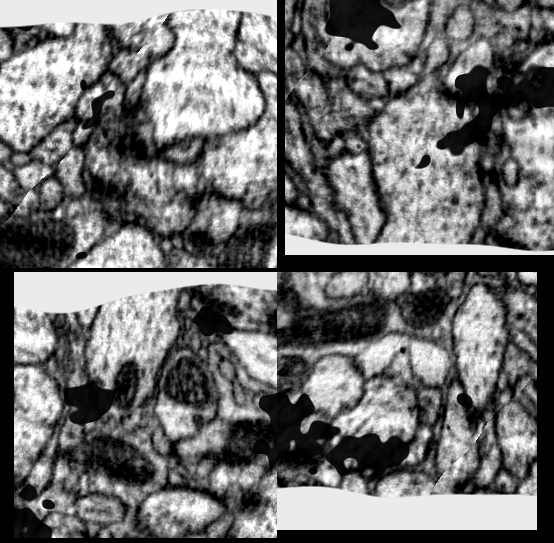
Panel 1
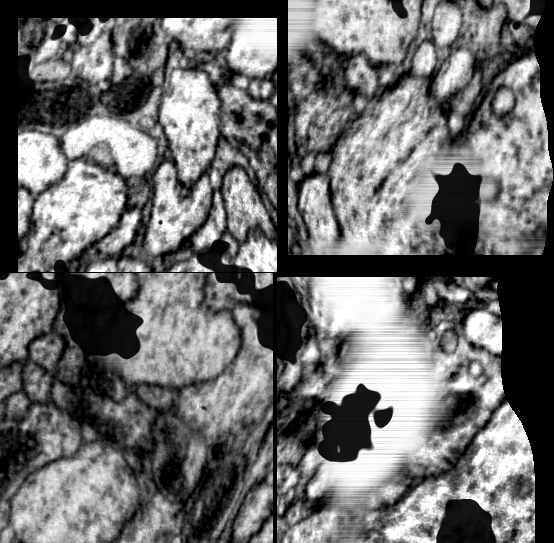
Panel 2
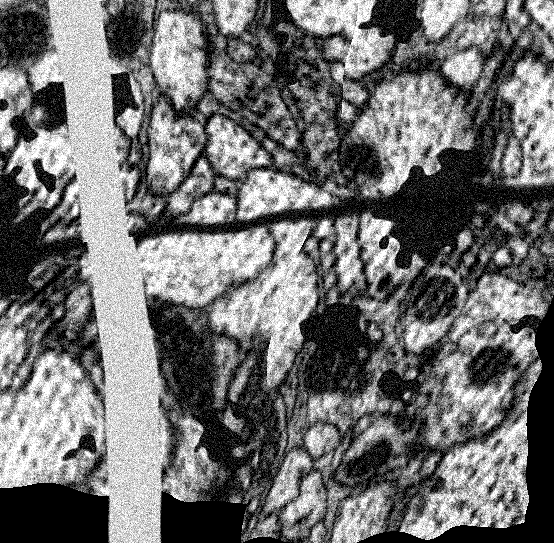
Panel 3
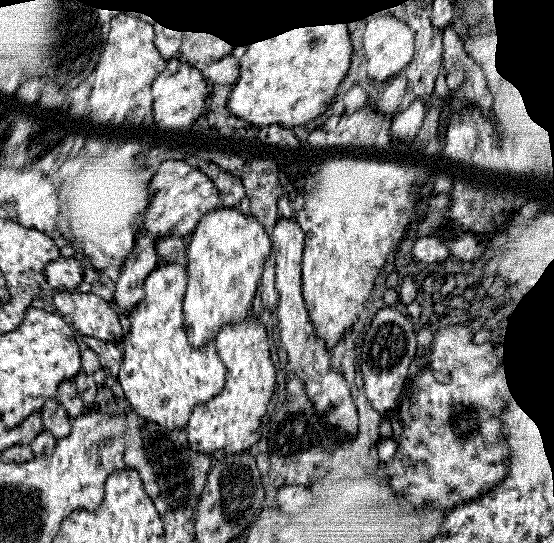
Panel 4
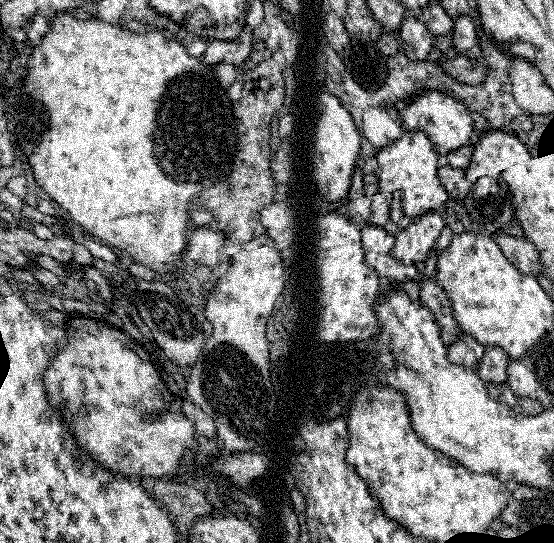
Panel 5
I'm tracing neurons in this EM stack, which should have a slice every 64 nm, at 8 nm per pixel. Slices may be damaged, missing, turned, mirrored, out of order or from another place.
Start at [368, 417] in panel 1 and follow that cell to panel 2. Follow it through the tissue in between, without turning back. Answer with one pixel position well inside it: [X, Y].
[82, 207]

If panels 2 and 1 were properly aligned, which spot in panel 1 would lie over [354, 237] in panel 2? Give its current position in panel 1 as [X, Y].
[403, 213]

